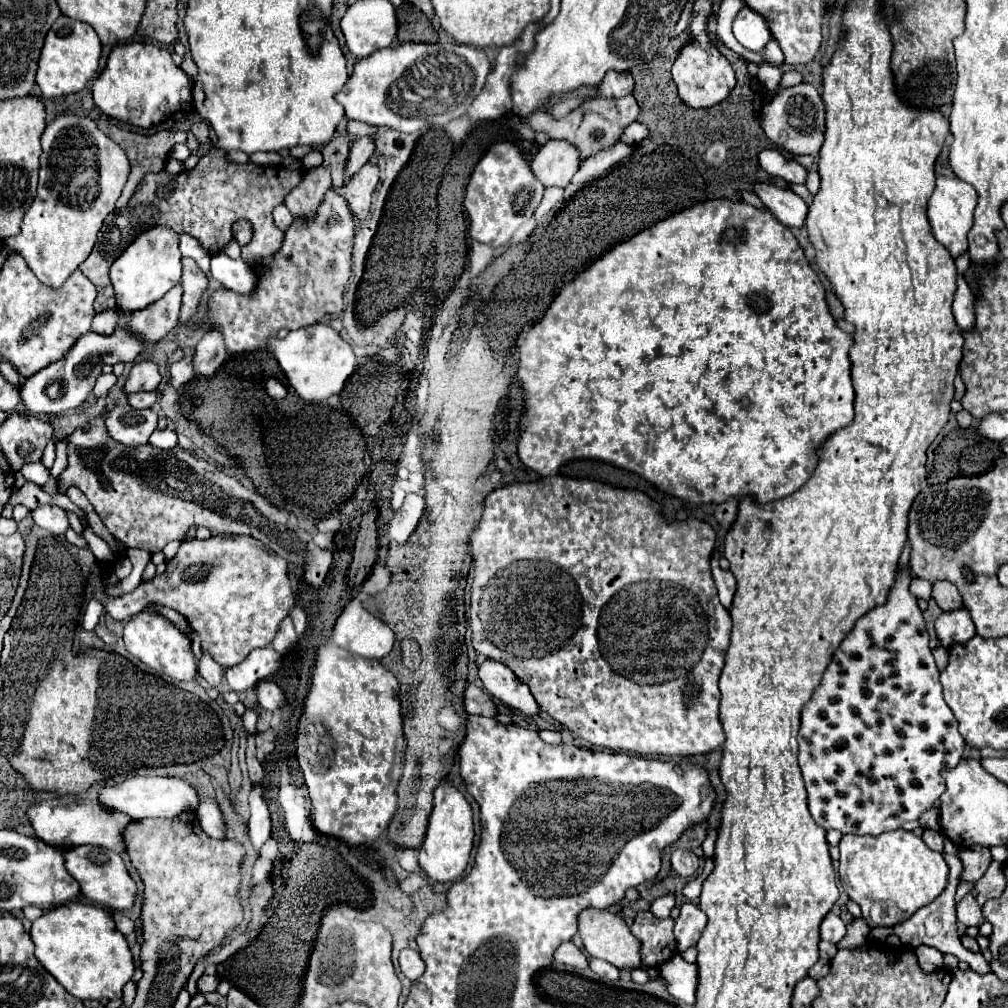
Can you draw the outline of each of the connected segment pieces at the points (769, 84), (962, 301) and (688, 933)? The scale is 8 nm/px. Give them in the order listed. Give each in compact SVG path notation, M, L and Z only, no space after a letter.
M769 62L759 64L759 76L757 76L757 78L763 82L763 86L765 86L767 90L777 90L781 76L783 76L783 70L781 70L779 66L773 66L773 64L769 64Z
M963 276L957 278L957 290L955 290L955 298L953 298L953 314L955 314L957 326L963 332L971 332L971 328L975 326L975 296L971 294Z
M685 902L681 906L681 914L675 920L675 940L677 950L685 952L689 946L695 946L695 942L701 938L703 930L707 926L707 916L699 910L697 904Z

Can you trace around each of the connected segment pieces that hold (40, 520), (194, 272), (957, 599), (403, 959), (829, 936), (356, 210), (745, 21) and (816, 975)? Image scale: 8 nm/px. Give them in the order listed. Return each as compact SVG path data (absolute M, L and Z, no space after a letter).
M39 506L33 510L33 520L35 524L39 524L41 528L45 528L47 532L59 536L65 534L69 528L69 518L67 518L67 510L57 508L57 506Z
M183 258L183 306L181 306L181 324L195 324L195 312L201 302L201 296L207 288L207 276L199 270L195 260Z
M935 580L931 596L939 604L939 608L943 608L945 612L949 612L949 610L955 610L955 608L963 606L961 594L959 594L959 590L957 592L955 590L957 588L951 582L947 582L947 580Z
M411 948L401 950L401 954L399 954L399 966L401 966L401 972L411 982L417 982L417 978L421 978L421 974L425 972L425 964L423 964L419 952L415 952Z
M829 912L829 916L825 916L825 920L821 924L821 940L827 940L827 942L835 942L837 944L843 938L843 934L845 934L843 920L837 914Z
M365 164L345 186L345 196L349 198L349 206L353 214L363 220L369 214L371 196L379 182L379 168L375 164Z
M747 6L743 10L739 10L739 14L737 14L737 18L733 22L733 34L739 44L743 44L745 48L749 48L753 52L761 52L771 38L767 20Z
M819 960L819 962L809 970L809 976L811 976L813 980L821 980L821 978L825 978L825 976L829 974L829 970L831 970L829 962L827 962L827 960Z

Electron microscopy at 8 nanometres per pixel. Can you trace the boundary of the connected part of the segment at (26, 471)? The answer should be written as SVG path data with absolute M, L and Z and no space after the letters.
M41 462L21 466L21 468L19 468L19 474L21 474L25 480L31 480L31 482L35 482L35 484L45 484L47 478L49 478L49 470L43 468Z

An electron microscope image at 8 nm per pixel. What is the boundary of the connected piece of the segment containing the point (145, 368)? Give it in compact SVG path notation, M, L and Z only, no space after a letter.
M141 360L133 366L127 382L125 382L125 392L139 392L139 390L157 390L161 384L161 374L155 362L151 360Z

